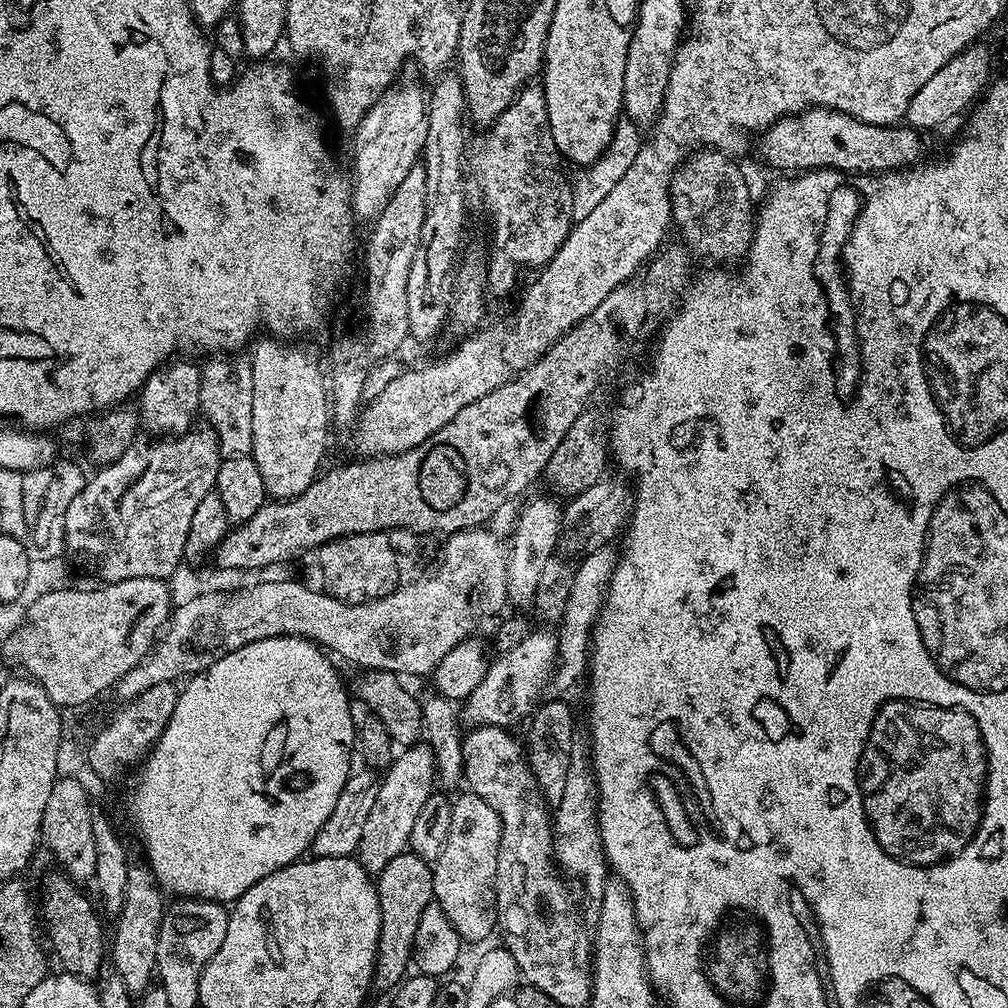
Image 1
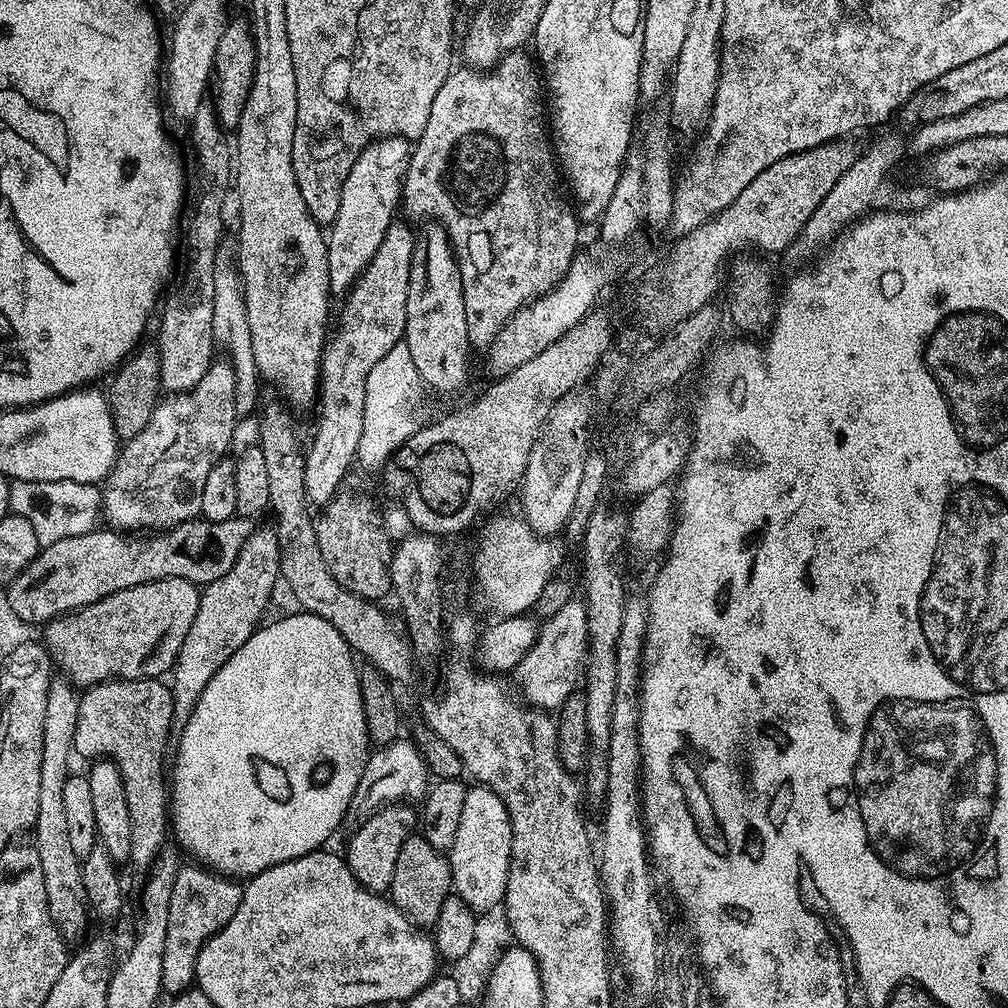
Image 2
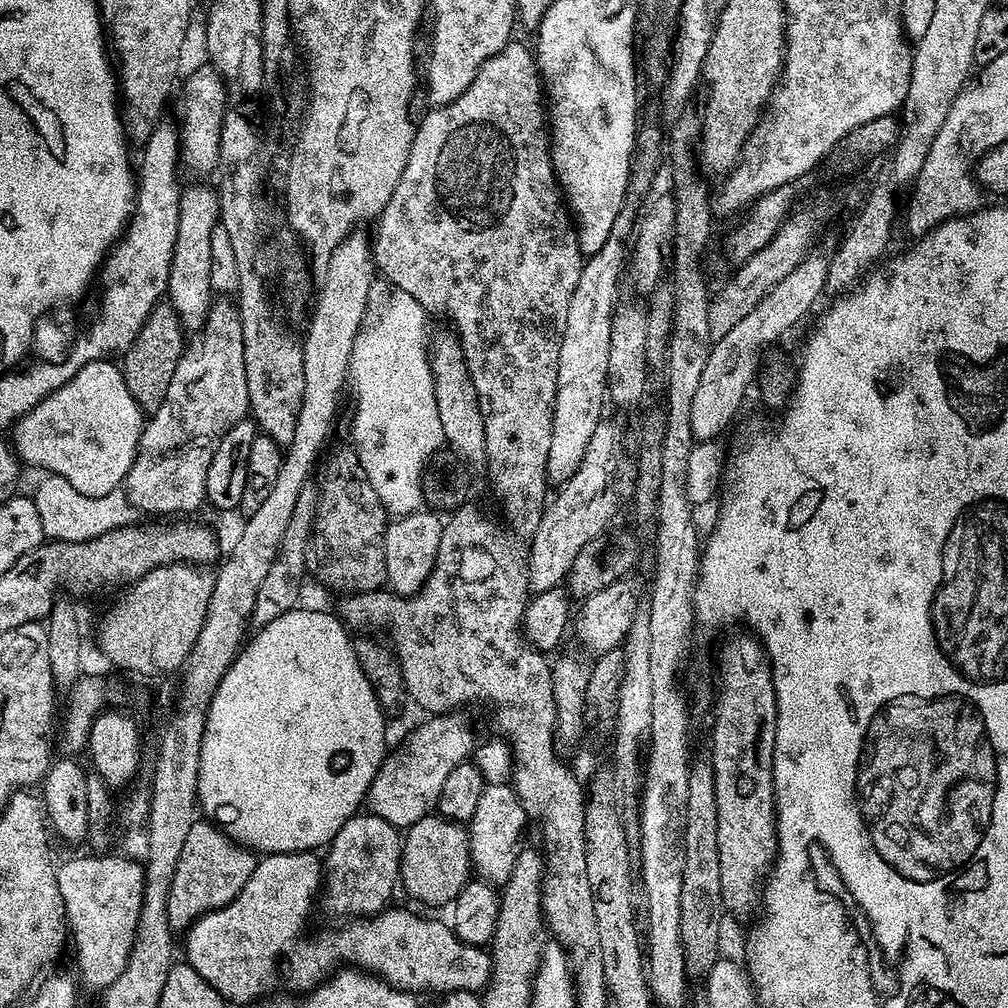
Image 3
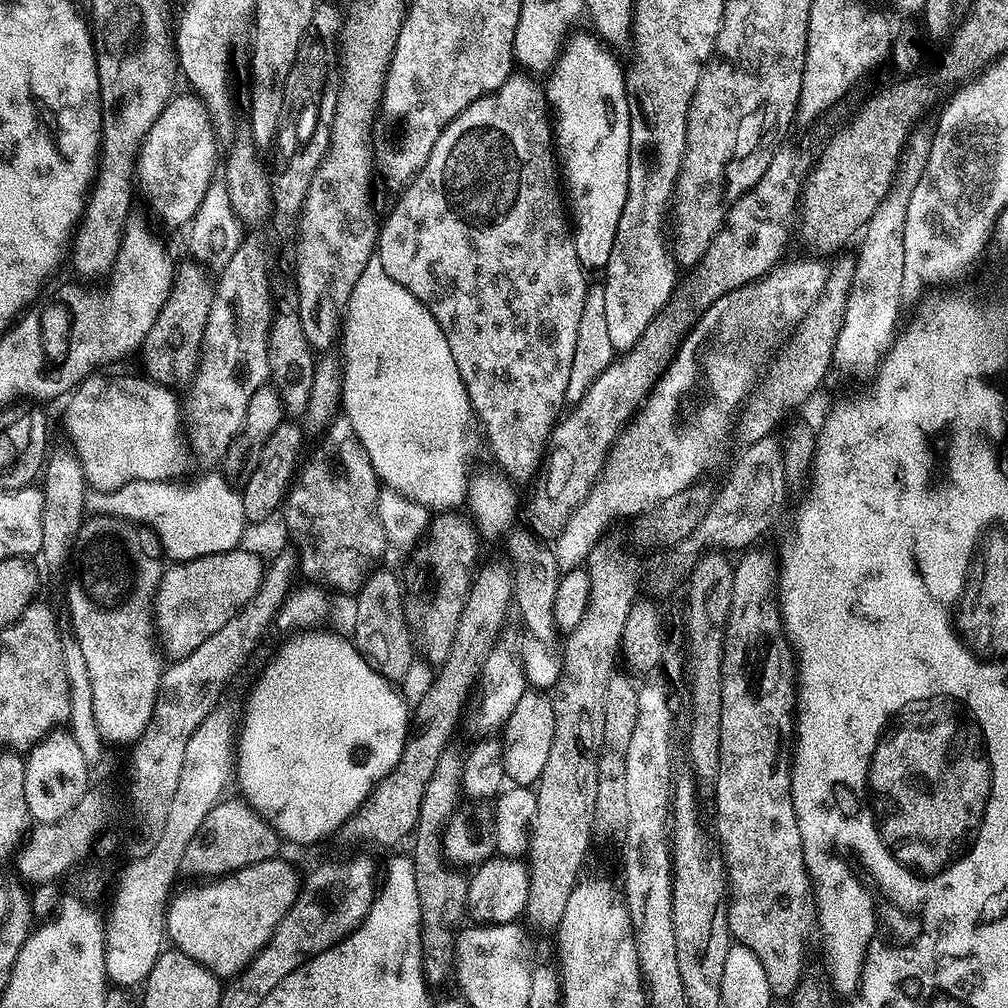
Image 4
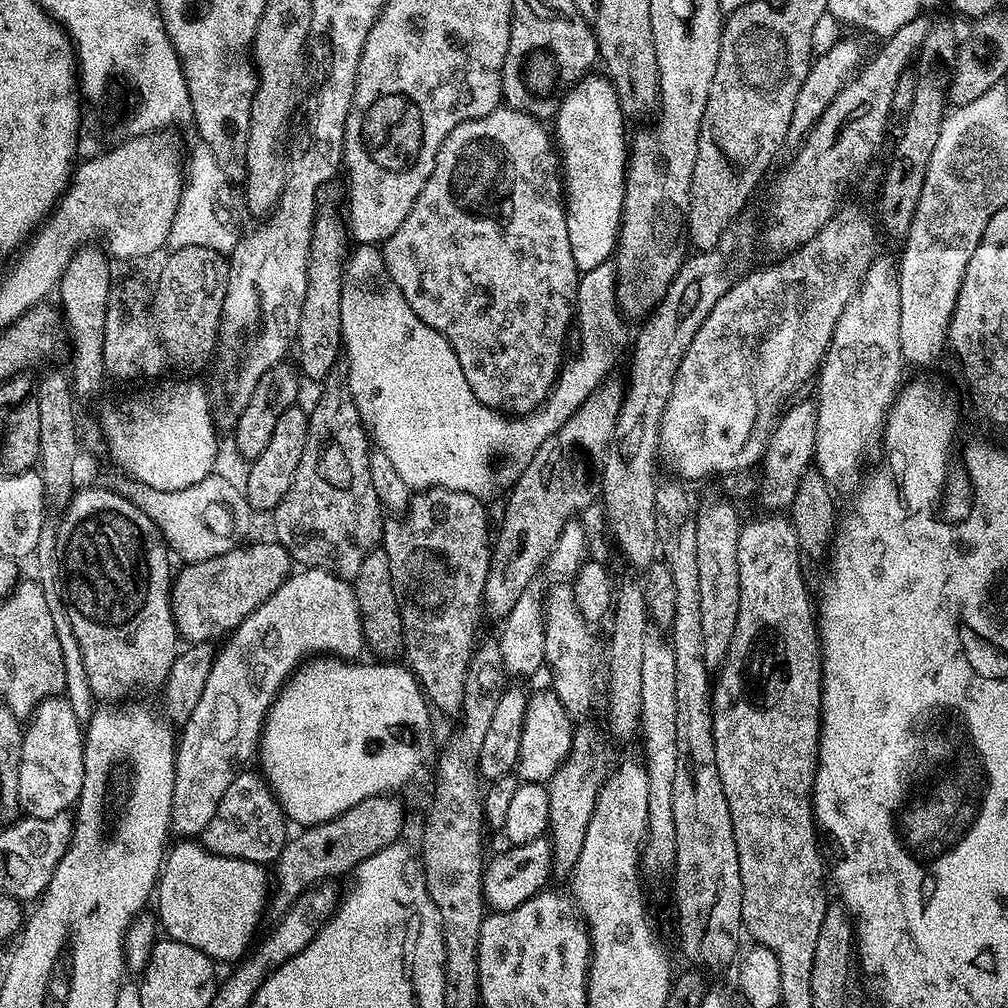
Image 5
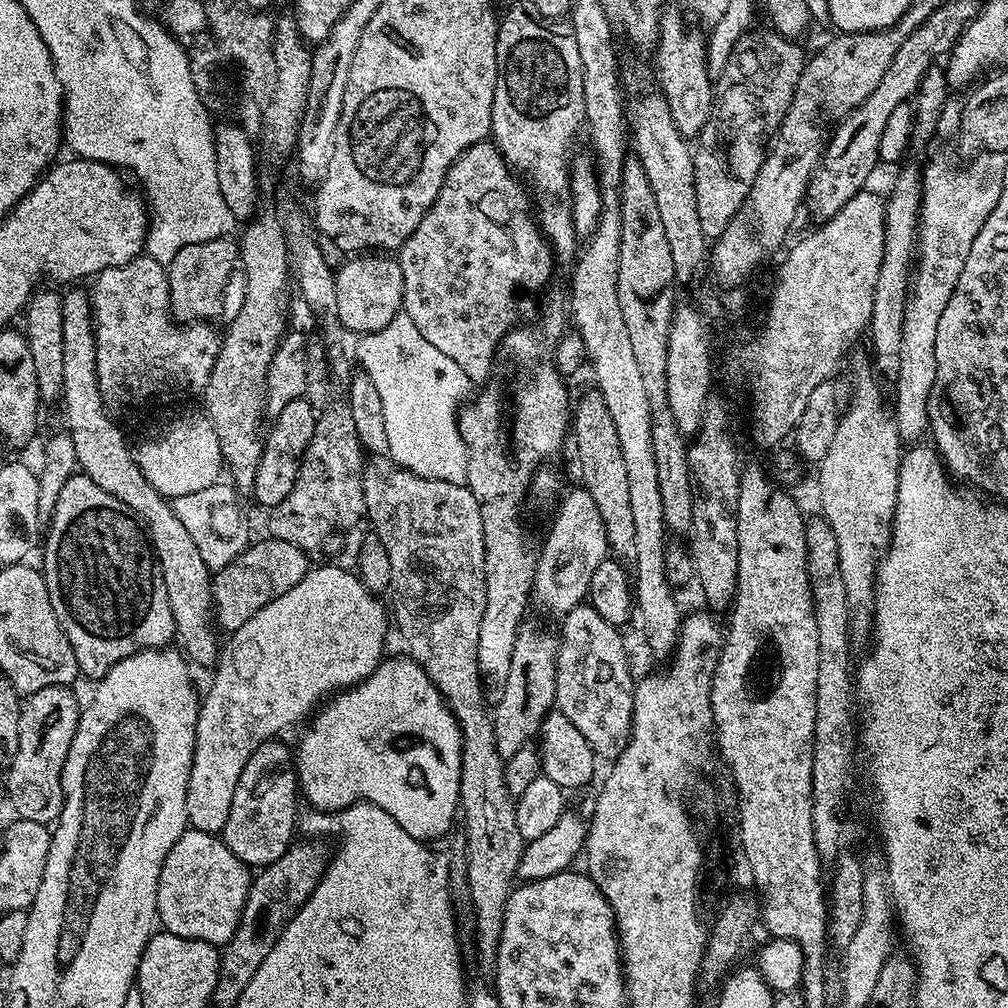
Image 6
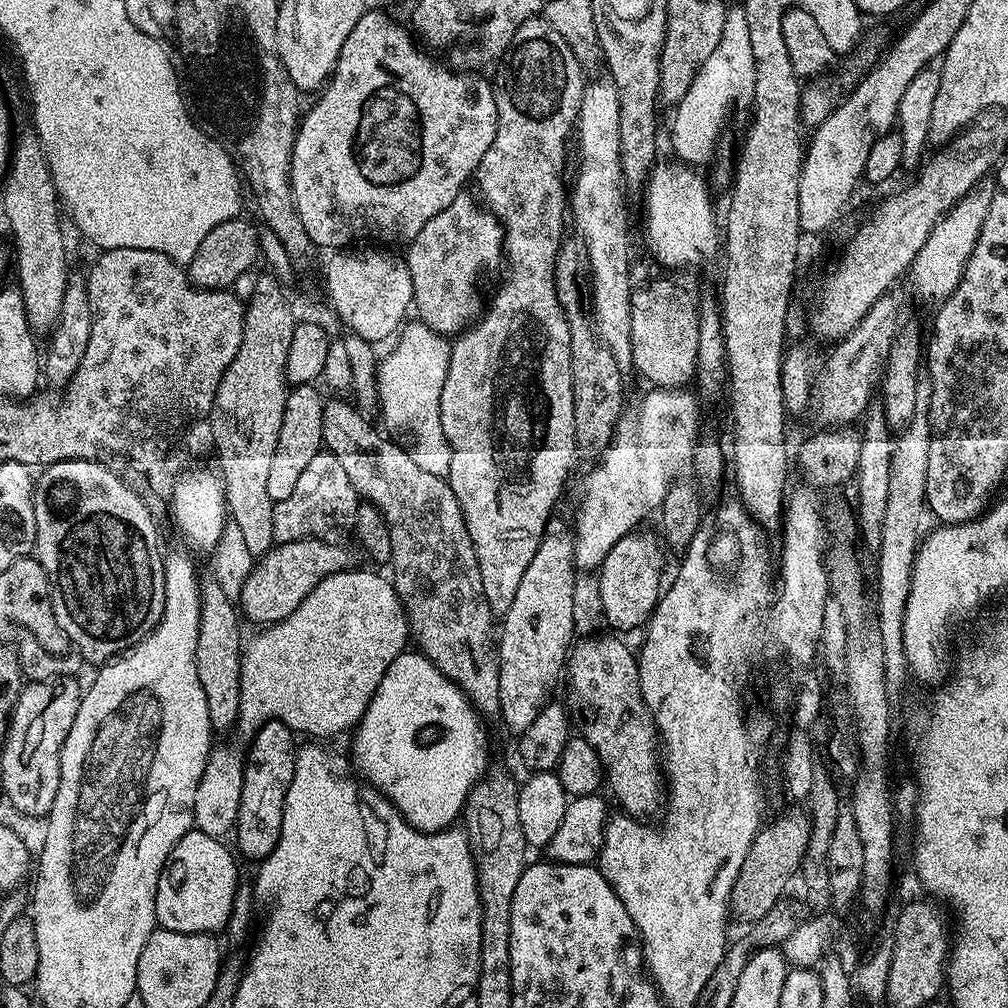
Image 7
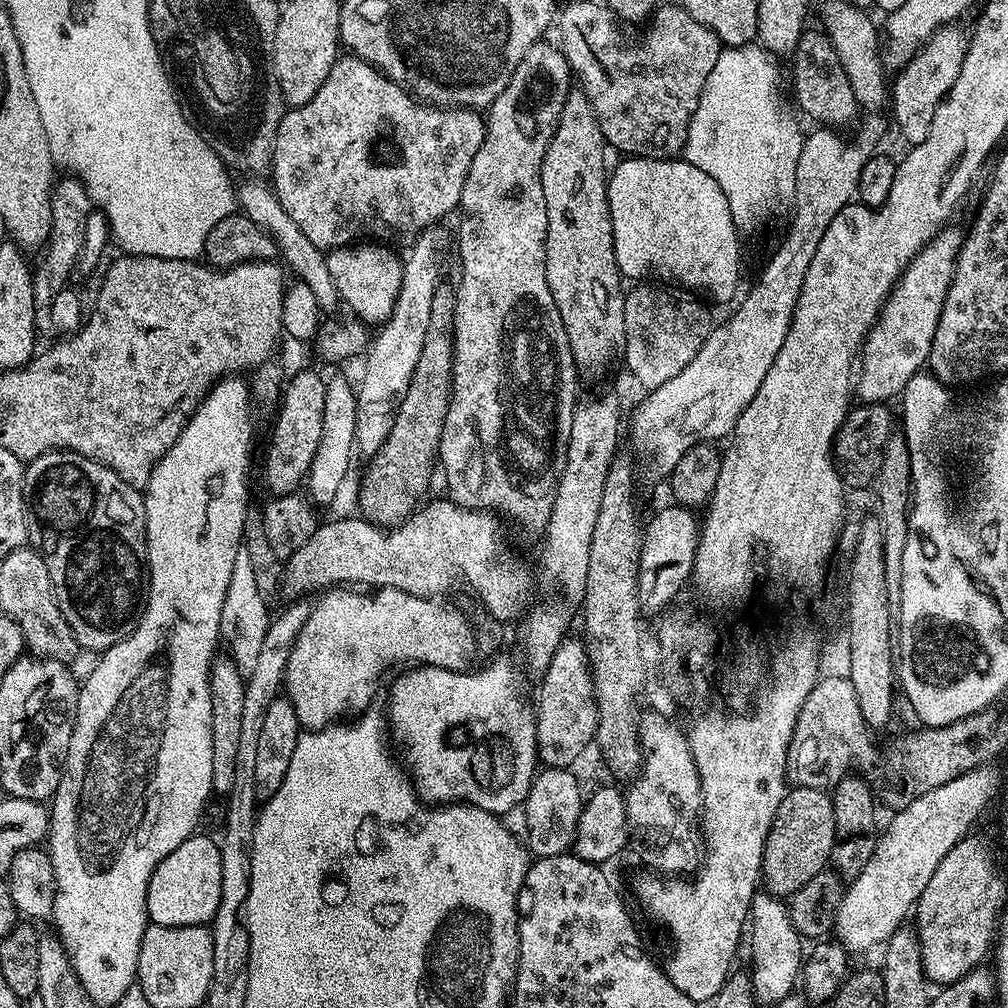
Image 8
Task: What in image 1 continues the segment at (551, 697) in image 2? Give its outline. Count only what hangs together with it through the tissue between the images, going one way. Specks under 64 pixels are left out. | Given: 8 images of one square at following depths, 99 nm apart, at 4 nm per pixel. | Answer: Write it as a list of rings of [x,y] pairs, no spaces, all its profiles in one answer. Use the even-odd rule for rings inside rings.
[[[533,630],[524,641],[519,642],[509,652],[500,652],[497,660],[493,659],[489,663],[488,672],[482,682],[478,682],[468,699],[463,701],[463,723],[465,720],[468,726],[513,726],[523,716],[524,719],[531,717],[534,709],[541,703],[558,664],[557,633],[552,630],[540,631],[544,632]]]

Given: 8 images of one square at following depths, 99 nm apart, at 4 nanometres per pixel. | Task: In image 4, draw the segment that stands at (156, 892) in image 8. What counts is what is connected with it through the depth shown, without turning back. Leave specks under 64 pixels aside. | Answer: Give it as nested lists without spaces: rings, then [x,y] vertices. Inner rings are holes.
[[[277,858],[239,868],[229,876],[203,883],[206,885],[202,888],[177,891],[168,901],[167,939],[215,976],[238,976],[267,946],[286,910],[294,906],[301,883],[295,870],[283,858]]]

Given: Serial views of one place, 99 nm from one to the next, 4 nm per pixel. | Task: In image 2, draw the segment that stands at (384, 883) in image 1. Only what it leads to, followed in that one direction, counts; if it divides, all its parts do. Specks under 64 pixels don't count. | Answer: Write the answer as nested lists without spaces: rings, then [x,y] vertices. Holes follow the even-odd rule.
[[[423,834],[408,836],[406,842],[402,842],[402,850],[398,850],[398,862],[394,862],[394,878],[390,889],[392,903],[402,910],[402,914],[406,914],[411,924],[428,930],[435,925],[442,902],[452,891],[452,867],[448,864],[447,855],[434,850]]]

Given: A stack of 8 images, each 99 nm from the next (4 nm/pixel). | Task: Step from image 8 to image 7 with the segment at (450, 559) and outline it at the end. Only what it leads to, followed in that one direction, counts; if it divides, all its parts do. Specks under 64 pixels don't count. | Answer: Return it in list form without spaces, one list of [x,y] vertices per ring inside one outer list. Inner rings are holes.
[[[324,538],[295,540],[289,544],[274,546],[264,556],[253,563],[252,572],[246,578],[238,597],[238,608],[243,619],[256,626],[267,626],[284,620],[326,578],[335,572],[343,572],[349,567],[348,552],[340,544],[327,544]]]

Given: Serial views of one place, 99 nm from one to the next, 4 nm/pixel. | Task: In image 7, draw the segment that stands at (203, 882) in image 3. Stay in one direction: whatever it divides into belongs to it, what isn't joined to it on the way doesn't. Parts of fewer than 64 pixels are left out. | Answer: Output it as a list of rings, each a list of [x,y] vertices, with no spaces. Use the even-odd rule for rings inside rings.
[[[268,720],[251,737],[248,752],[246,748],[246,760],[244,766],[244,777],[242,778],[242,802],[238,806],[238,818],[234,829],[236,844],[234,848],[241,857],[248,860],[263,862],[274,850],[278,838],[282,832],[282,810],[284,809],[284,799],[286,790],[290,790],[290,782],[294,778],[294,766],[296,765],[296,754],[298,751],[297,737],[291,728],[287,728],[282,722]]]

